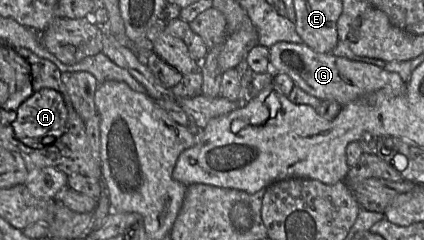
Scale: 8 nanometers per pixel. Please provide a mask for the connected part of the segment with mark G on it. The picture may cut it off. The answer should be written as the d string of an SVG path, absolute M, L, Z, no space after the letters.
M285 41L275 43L269 48L269 63L270 69L274 73L284 73L288 75L293 80L294 84L306 93L317 97L321 101L334 100L341 107L385 87L389 87L394 95L402 95L406 91L406 83L396 72L389 72L386 71L384 67L380 68L365 62L352 61L347 58L338 57L332 53L318 53L304 43L296 44Z

